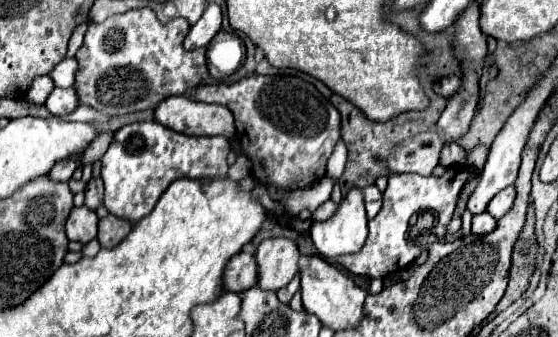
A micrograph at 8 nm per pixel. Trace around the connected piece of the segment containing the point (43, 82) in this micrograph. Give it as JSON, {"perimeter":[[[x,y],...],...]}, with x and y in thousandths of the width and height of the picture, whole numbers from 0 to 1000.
{"perimeter":[[[75,223],[75,228],[65,228],[57,240],[57,258],[50,264],[47,288],[57,294],[57,300],[65,300],[65,306],[79,306],[82,288],[86,288],[86,276],[93,276],[93,264],[97,264],[93,228],[90,223]]]}

